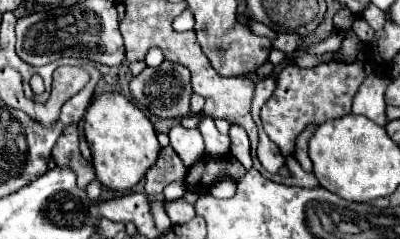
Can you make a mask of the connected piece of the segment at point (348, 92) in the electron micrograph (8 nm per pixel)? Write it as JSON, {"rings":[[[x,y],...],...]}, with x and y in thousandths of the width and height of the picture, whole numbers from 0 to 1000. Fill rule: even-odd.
{"rings":[[[798,264],[783,289],[753,289],[738,272],[708,280],[693,322],[693,372],[678,414],[653,456],[653,506],[663,556],[698,607],[708,649],[733,640],[743,565],[773,515],[808,515],[818,498],[843,498],[878,473],[883,406],[918,314],[913,264]]]}

